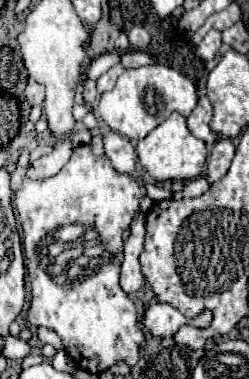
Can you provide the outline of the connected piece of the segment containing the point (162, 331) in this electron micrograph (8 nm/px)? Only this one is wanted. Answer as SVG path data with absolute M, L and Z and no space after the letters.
M154 303L144 313L144 327L152 337L172 337L182 323L186 323L186 317L166 303Z

